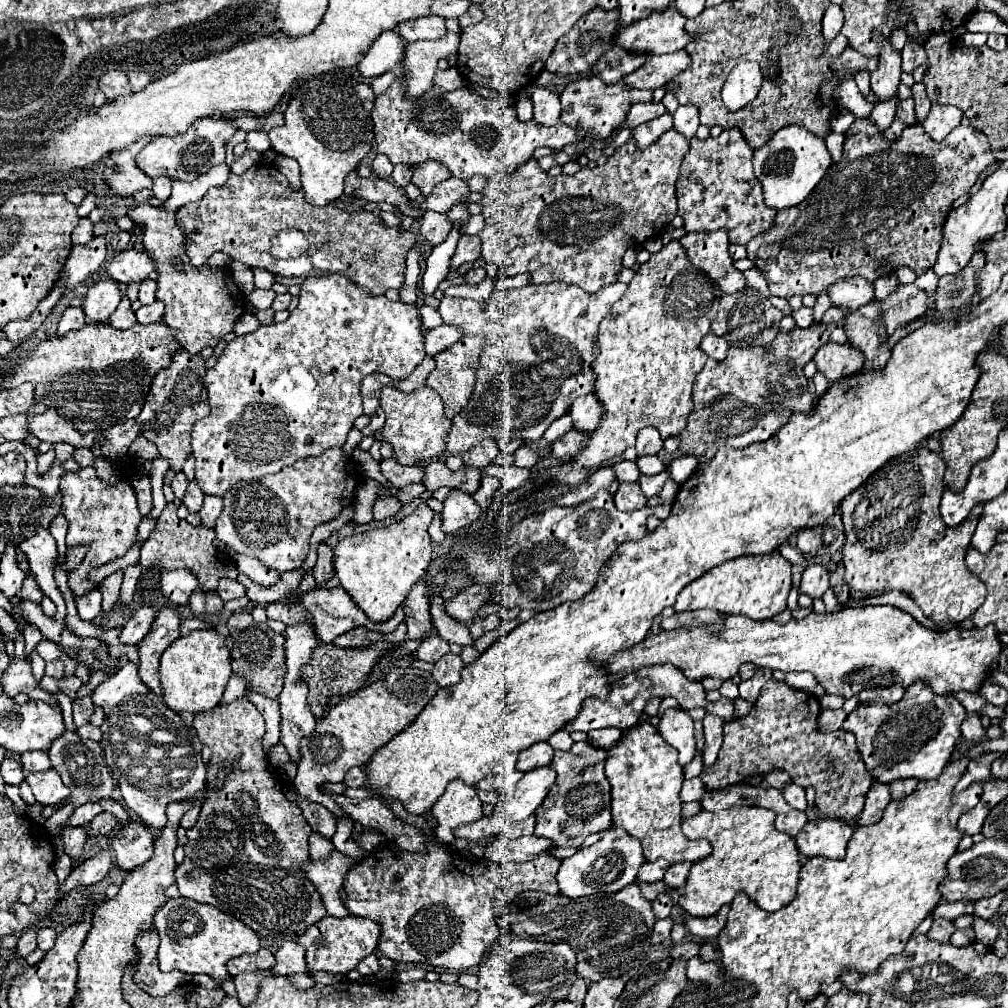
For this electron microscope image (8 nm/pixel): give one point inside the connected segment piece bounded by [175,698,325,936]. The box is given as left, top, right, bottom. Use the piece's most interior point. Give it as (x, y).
(244, 855)

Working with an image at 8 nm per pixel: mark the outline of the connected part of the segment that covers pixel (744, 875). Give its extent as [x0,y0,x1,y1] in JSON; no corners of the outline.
[679,806,799,916]

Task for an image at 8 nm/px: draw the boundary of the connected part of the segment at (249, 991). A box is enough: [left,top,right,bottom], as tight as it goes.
[233,970,273,1006]

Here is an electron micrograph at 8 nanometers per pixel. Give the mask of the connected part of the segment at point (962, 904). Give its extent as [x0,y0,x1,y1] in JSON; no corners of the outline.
[933,900,973,918]

